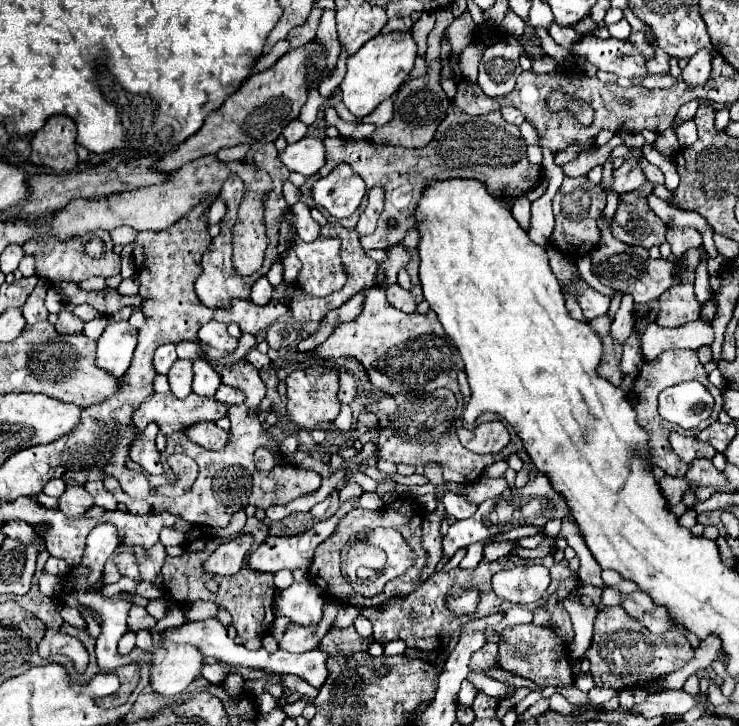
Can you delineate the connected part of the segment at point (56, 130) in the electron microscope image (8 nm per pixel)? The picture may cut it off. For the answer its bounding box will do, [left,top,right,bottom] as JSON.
[30,116,76,172]

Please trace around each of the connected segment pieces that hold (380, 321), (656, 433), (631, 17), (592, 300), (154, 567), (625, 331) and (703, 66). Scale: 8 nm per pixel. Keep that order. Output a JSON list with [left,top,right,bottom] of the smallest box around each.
[[310,288,464,394],[628,350,722,476],[623,6,658,49],[568,280,610,322],[132,542,166,586],[612,294,634,342],[682,52,712,86]]

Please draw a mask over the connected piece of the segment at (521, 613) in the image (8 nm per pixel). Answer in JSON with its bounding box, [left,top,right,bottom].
[490,606,534,636]

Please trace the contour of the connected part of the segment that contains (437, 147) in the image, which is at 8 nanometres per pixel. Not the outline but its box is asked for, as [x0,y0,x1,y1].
[302,104,542,248]

